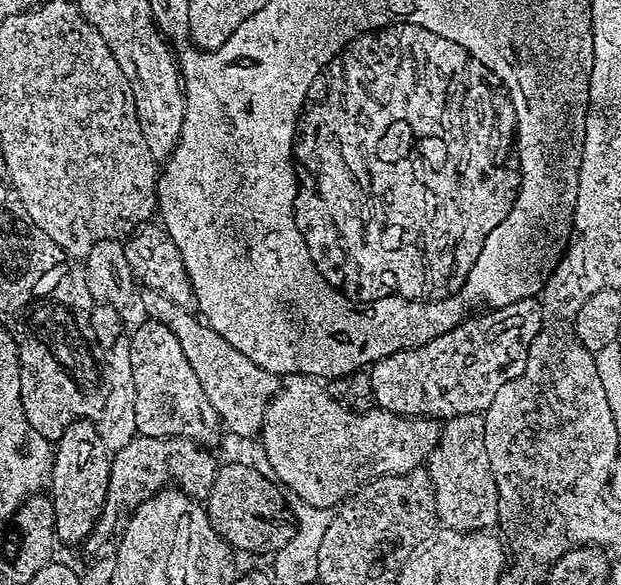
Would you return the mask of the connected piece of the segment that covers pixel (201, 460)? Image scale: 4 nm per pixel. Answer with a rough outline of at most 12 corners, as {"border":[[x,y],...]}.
{"border":[[184,436],[113,453],[109,503],[134,510],[171,486],[199,502],[220,460]]}

